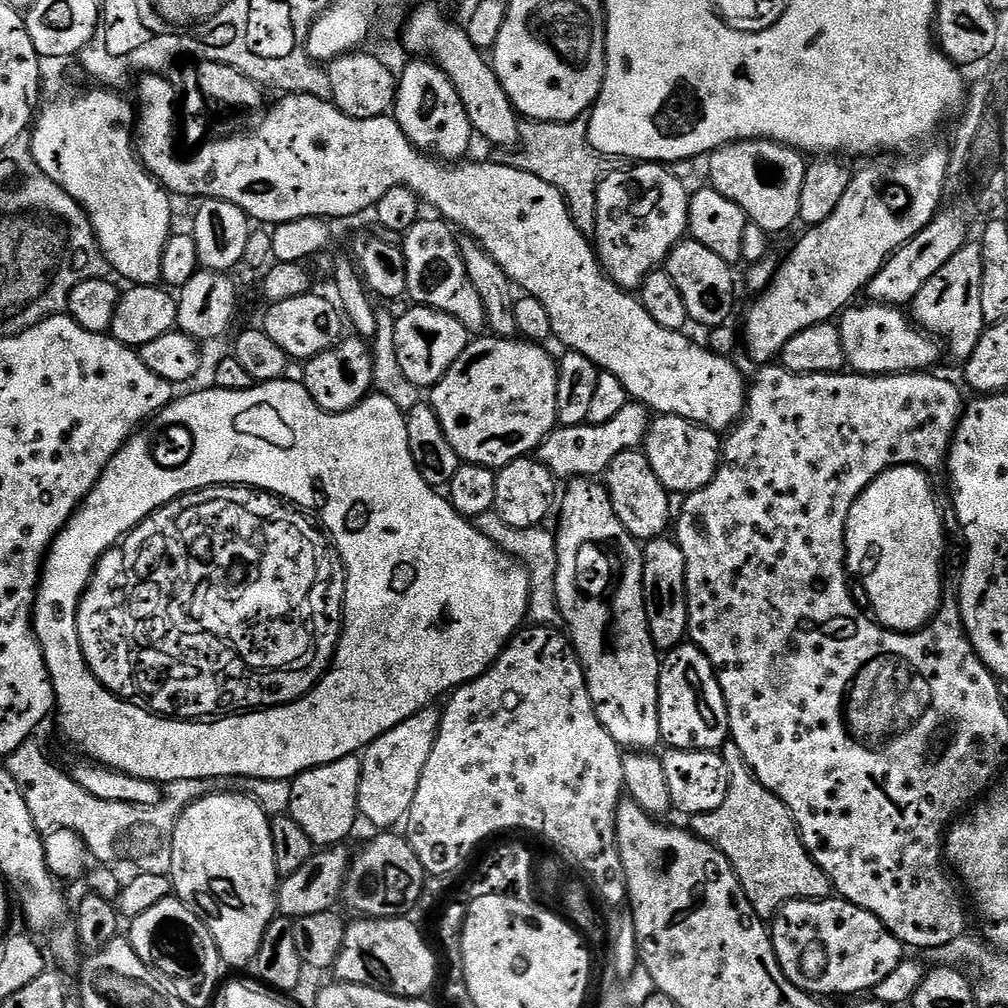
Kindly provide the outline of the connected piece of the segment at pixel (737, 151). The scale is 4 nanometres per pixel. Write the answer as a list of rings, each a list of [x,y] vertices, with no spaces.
[[[737,140],[707,157],[711,187],[742,206],[751,223],[769,234],[784,232],[799,221],[799,202],[808,164],[795,148],[773,140]]]

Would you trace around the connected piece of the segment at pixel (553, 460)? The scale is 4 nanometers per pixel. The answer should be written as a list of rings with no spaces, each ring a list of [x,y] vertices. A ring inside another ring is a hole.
[[[629,402],[604,424],[587,423],[569,428],[553,428],[539,446],[538,459],[560,482],[577,478],[600,478],[608,471],[610,462],[614,462],[618,454],[635,452],[643,445],[649,423],[649,409],[642,404]]]

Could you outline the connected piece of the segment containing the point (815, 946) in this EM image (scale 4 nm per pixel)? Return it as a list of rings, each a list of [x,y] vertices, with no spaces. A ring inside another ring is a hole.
[[[839,898],[791,900],[789,904],[781,904],[780,911],[771,921],[770,931],[776,957],[786,978],[790,978],[790,982],[794,982],[794,986],[798,986],[803,992],[817,998],[852,996],[855,992],[871,993],[878,982],[886,978],[886,974],[894,974],[894,970],[906,956],[905,945],[888,932],[888,928],[877,916]]]

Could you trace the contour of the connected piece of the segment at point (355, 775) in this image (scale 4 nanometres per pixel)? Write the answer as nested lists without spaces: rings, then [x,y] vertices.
[[[359,755],[347,756],[346,758],[338,758],[338,762],[330,762],[323,764],[317,768],[311,768],[305,772],[301,772],[299,776],[292,780],[292,797],[290,798],[290,806],[288,807],[287,815],[294,818],[294,822],[298,822],[298,826],[302,826],[302,830],[306,830],[308,837],[312,839],[313,845],[316,846],[340,846],[345,843],[344,839],[352,832],[352,827],[358,821],[358,809],[356,806],[356,799],[358,798],[358,782],[360,781],[360,765],[362,763]]]

